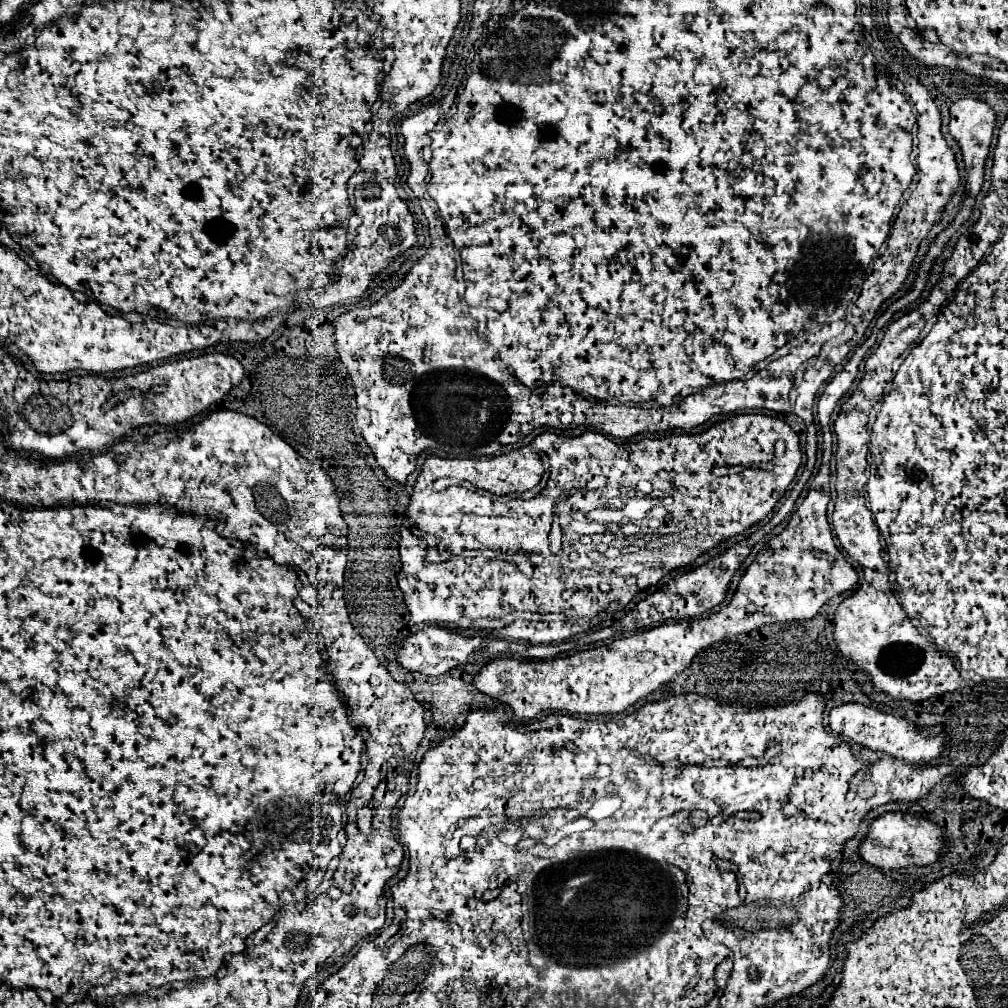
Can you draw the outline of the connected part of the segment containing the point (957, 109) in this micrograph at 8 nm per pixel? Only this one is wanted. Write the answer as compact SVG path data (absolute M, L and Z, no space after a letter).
M958 99L950 107L950 135L958 141L966 165L966 183L978 183L982 187L984 181L984 161L988 157L988 149L992 143L992 131L996 127L994 109L978 99Z

